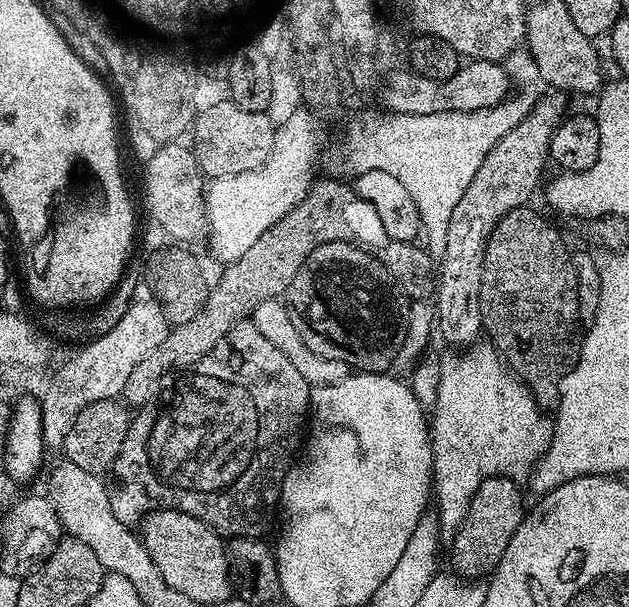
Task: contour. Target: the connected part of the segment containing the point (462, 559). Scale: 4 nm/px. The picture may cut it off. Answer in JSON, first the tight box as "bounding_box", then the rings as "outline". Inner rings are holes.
{"bounding_box":[451,475,527,581],"outline":[[[496,475],[483,481],[483,485],[479,485],[479,489],[475,489],[475,497],[467,509],[467,517],[463,517],[463,525],[457,527],[451,540],[451,546],[453,546],[452,570],[456,574],[474,581],[481,581],[492,576],[515,529],[519,529],[522,519],[527,514],[527,503],[525,507],[517,483],[516,478]]]}

